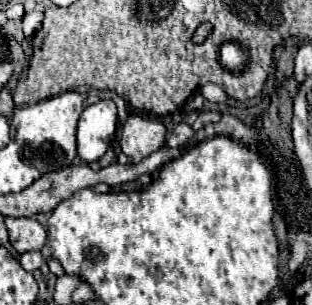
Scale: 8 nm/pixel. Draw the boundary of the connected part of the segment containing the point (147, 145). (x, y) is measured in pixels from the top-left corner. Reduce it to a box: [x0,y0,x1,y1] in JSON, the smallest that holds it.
[119,115,167,163]

